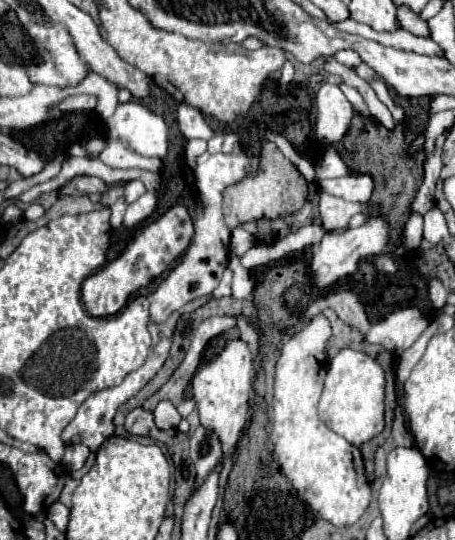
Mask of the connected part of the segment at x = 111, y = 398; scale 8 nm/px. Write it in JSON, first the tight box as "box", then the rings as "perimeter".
{"box":[62,313,180,452],"perimeter":[[[173,313],[166,321],[160,324],[150,323],[148,325],[148,330],[152,338],[152,347],[156,348],[153,348],[152,352],[150,352],[150,356],[146,358],[146,362],[144,362],[138,370],[130,372],[130,374],[124,378],[122,384],[92,394],[92,396],[80,406],[76,418],[74,418],[74,420],[64,428],[64,432],[62,432],[62,440],[64,440],[66,444],[68,444],[68,442],[70,442],[70,444],[86,444],[92,452],[96,452],[96,450],[100,448],[100,444],[114,434],[114,422],[112,422],[112,420],[114,420],[116,410],[118,410],[126,400],[130,400],[148,380],[152,380],[154,374],[162,368],[162,364],[164,364],[164,360],[166,360],[166,356],[168,356],[168,352],[170,352],[170,344],[172,344],[168,339],[172,341],[172,336],[179,318],[180,313]]]}

